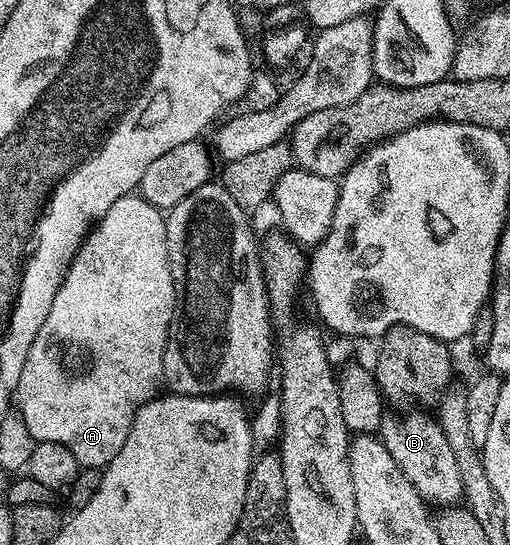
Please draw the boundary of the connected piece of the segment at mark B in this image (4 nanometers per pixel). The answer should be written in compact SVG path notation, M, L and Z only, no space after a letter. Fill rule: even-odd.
M387 412L382 418L380 440L388 455L396 459L396 467L404 471L408 483L412 483L427 502L436 501L439 506L446 507L461 498L460 467L456 467L456 455L452 455L452 447L448 439L444 439L444 431L431 414L429 417L426 413Z

